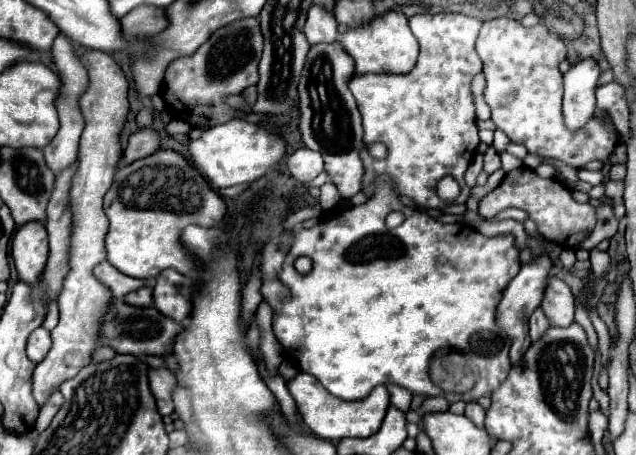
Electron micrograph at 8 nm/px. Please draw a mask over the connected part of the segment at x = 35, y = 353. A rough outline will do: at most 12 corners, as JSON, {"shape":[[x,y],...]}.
{"shape":[[32,331],[26,345],[28,359],[40,363],[52,345],[50,331]]}

